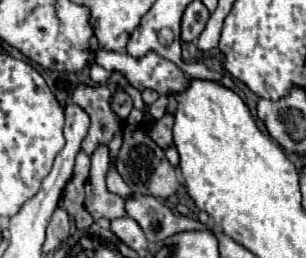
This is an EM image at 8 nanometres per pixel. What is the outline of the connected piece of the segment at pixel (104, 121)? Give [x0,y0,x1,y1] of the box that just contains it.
[72,84,122,156]

